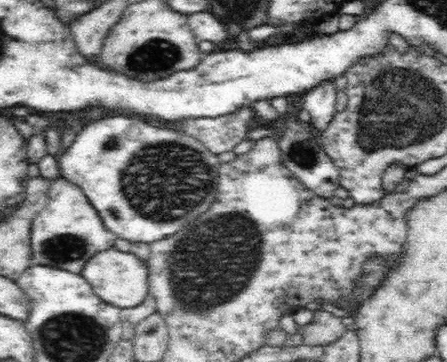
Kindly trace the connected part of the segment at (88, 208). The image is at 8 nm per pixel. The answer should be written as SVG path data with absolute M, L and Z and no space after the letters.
M62 176L50 183L49 201L32 222L32 264L56 266L62 270L72 270L74 274L81 274L84 264L90 261L96 252L114 246L116 236L108 234L108 229L100 222L97 210L77 184Z

